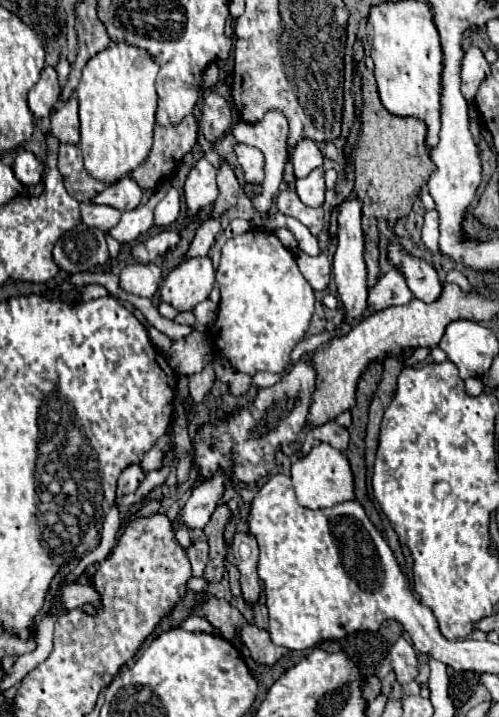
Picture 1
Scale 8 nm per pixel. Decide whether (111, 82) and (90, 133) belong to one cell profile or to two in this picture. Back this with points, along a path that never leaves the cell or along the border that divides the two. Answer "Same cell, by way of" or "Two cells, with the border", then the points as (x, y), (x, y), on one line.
Same cell, by way of (91, 133)

